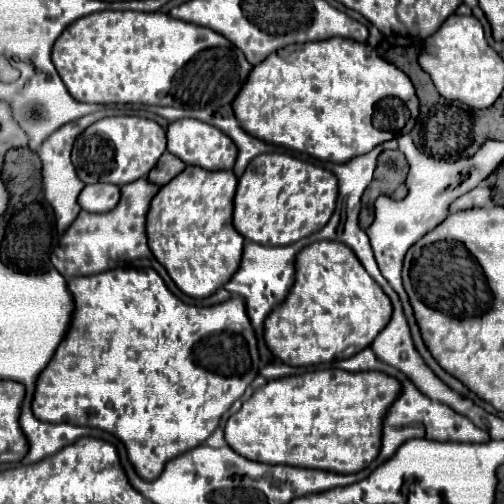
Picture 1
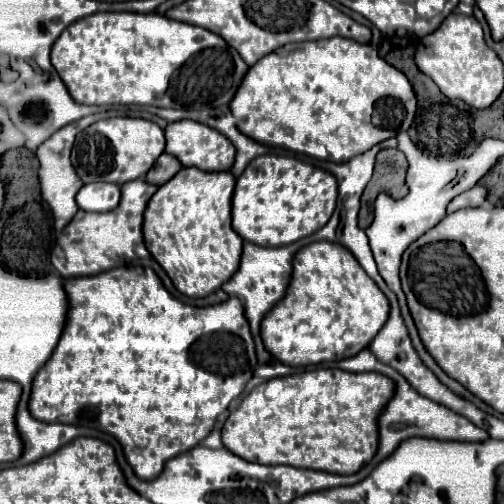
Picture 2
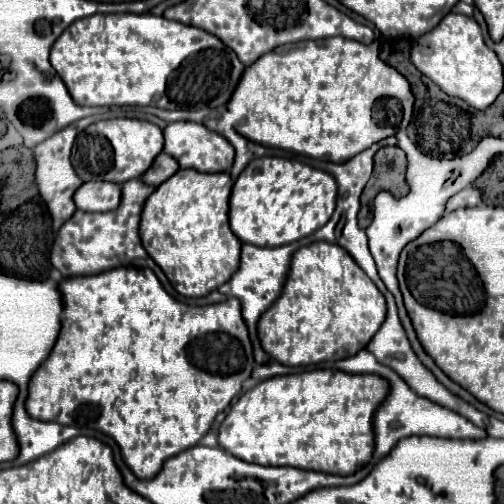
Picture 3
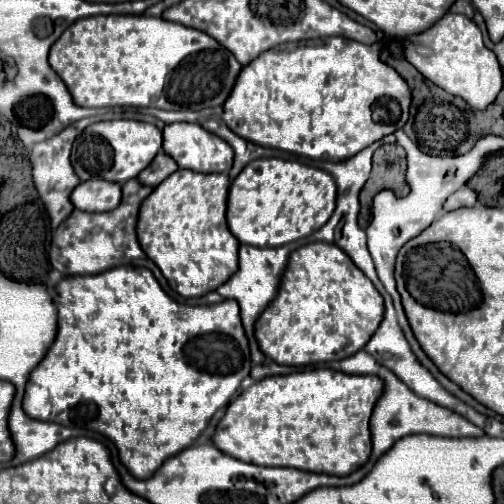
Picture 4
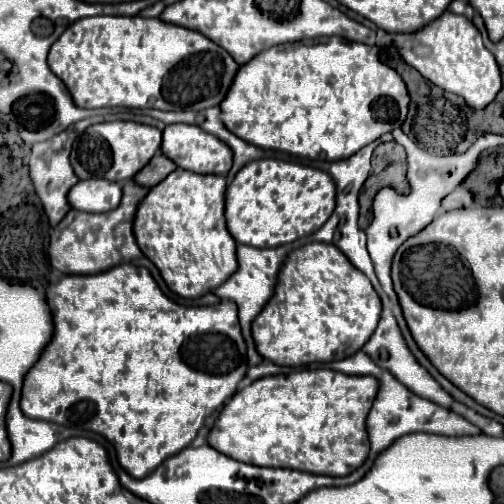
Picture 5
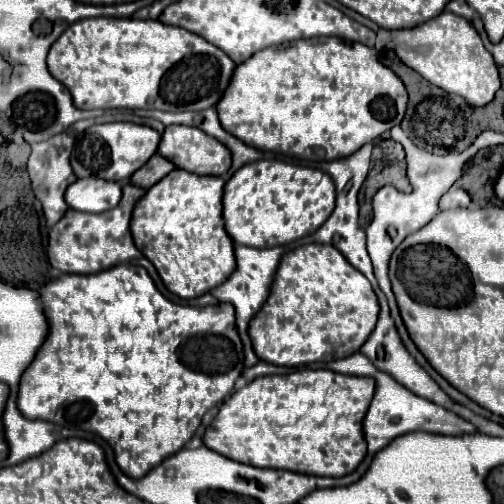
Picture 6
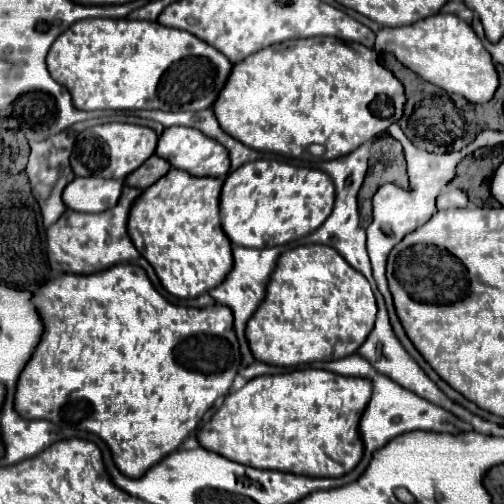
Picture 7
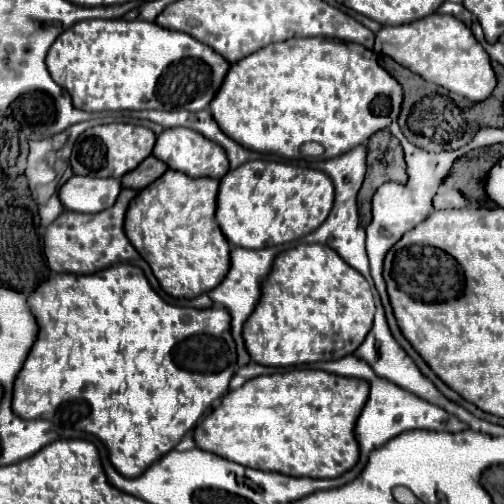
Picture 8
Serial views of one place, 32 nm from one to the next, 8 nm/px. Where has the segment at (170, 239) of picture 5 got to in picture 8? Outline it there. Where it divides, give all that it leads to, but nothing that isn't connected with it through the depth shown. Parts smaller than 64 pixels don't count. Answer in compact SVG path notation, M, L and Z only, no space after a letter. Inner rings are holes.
M168 170L160 180L140 190L130 202L124 232L150 264L162 290L174 298L196 298L224 280L230 266L230 244L216 220L216 178L190 178Z

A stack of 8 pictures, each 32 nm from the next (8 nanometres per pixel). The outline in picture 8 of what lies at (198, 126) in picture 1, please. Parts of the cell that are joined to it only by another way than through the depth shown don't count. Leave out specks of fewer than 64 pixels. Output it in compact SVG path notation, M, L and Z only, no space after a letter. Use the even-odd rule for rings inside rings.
M168 128L168 130L164 130L158 136L152 154L158 156L160 160L164 160L168 164L168 168L184 172L192 178L208 176L208 178L218 178L220 180L230 170L228 158L224 156L224 148L206 140L204 136L200 136L200 132L192 132L190 128Z

